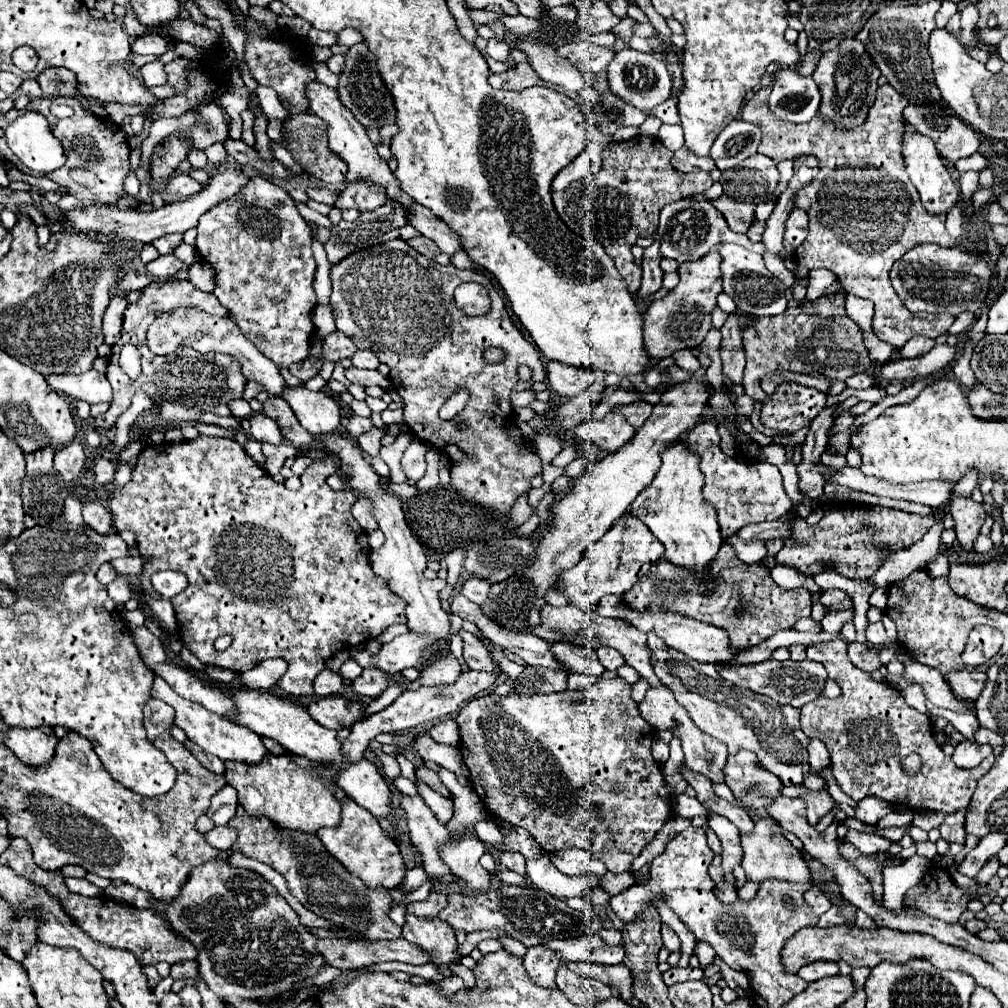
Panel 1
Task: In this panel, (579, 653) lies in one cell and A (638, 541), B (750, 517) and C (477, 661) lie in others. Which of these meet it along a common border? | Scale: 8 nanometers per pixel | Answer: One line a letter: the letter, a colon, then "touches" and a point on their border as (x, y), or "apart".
A: apart
B: apart
C: apart

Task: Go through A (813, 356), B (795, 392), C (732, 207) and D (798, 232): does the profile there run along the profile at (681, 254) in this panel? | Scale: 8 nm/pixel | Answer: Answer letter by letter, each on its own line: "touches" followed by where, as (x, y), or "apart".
A: apart
B: apart
C: touches (720, 212)
D: apart

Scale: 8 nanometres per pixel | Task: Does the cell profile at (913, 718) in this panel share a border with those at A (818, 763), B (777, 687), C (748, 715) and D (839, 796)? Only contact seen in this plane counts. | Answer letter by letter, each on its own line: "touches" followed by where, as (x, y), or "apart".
A: touches (825, 746)
B: touches (821, 664)
C: touches (800, 724)
D: touches (840, 786)

